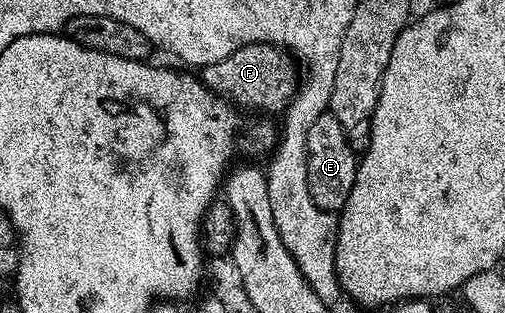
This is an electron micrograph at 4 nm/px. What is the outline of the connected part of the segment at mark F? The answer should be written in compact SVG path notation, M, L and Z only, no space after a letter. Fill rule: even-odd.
M248 44L239 46L235 54L227 54L223 62L204 65L199 80L214 96L228 100L230 105L241 110L261 108L264 104L285 106L293 99L295 91L292 63L294 61L275 44Z

